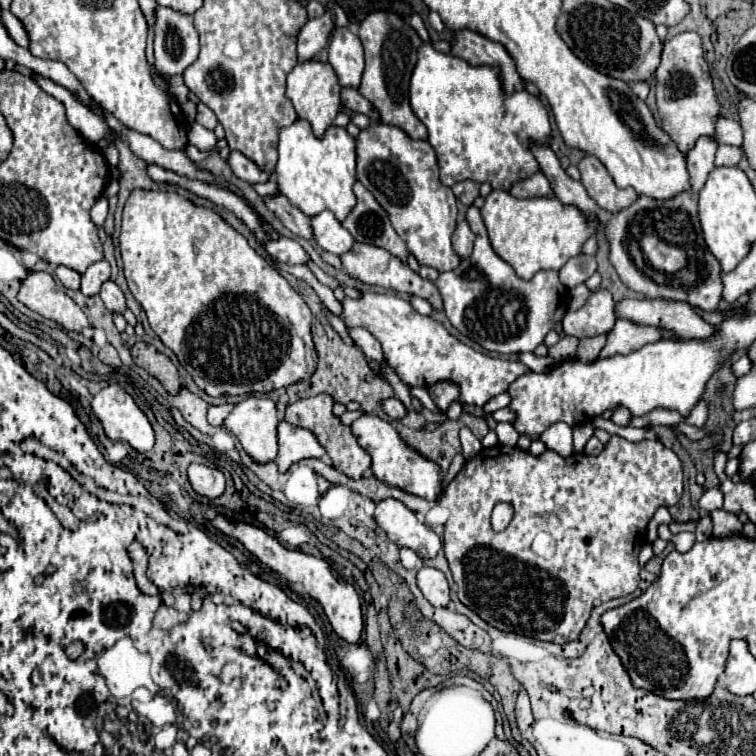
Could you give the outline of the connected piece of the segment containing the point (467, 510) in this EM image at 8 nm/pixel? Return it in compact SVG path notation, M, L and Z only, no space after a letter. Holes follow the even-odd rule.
M614 435L604 445L604 451L600 455L594 457L594 455L586 455L586 453L574 453L574 463L572 463L572 457L560 457L556 451L550 451L550 449L540 457L534 457L528 451L522 451L518 447L508 447L508 445L496 445L492 449L482 449L476 457L472 457L464 463L464 467L458 471L458 475L450 481L444 497L438 501L442 507L446 507L450 511L450 517L444 525L444 553L450 563L452 579L458 585L458 599L466 607L476 611L488 625L492 625L500 631L512 631L518 635L526 635L526 637L534 637L538 641L550 641L550 643L558 643L558 645L570 643L584 629L584 625L590 617L590 611L596 603L610 601L616 597L626 597L636 591L636 587L640 583L638 553L640 553L640 547L646 543L646 525L658 507L662 507L662 505L672 507L680 501L680 497L682 497L682 463L676 457L676 453L672 449L666 449L660 441L642 439L642 441L632 443L632 441L626 441L626 439ZM496 503L510 503L514 507L514 517L504 531L494 531L490 525L490 515L492 515L492 509ZM534 611L542 611L546 615L544 631L536 631L538 623L536 623Z

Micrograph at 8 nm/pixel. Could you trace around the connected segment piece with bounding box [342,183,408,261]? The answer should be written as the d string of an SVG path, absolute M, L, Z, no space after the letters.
M362 183L354 185L354 193L358 197L358 203L342 225L352 233L356 241L378 245L390 251L392 255L400 257L402 261L406 261L408 255L406 243L392 229L390 219L386 211L380 207L380 203L372 197L372 193Z

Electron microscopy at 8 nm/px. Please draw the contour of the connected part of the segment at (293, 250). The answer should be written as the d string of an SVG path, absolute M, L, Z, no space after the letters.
M280 237L278 241L262 241L262 247L272 257L276 257L278 261L282 261L286 265L300 265L300 263L308 263L310 261L308 253L294 239Z

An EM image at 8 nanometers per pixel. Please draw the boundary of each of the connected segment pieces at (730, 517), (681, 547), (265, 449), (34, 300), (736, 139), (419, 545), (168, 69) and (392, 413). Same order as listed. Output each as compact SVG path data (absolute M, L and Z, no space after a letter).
M716 509L710 513L710 517L714 521L714 535L716 537L728 537L728 535L742 531L742 523L736 519L734 513L728 513L724 509Z
M678 533L672 537L672 541L680 553L686 553L696 543L696 537L694 537L694 533Z
M248 397L226 417L224 427L238 437L244 451L256 463L270 463L278 453L278 415L274 401Z
M28 273L22 281L18 301L42 317L56 321L66 331L82 333L82 329L90 327L82 309L64 291L60 291L48 273Z
M720 117L716 123L716 133L718 133L720 143L738 145L738 147L742 145L742 127L740 127L740 123L736 123L732 119Z
M396 499L378 501L374 519L392 543L416 551L420 559L436 557L442 547L440 537L428 525L420 523L414 511Z
M158 5L154 9L154 59L156 69L162 75L182 75L188 65L192 65L198 59L198 31L192 25L190 15L182 15L180 11L174 11L170 7Z
M394 397L386 399L386 403L382 403L382 409L386 411L386 415L388 415L390 419L400 419L400 417L406 415L404 405L402 405L398 399L394 399Z

